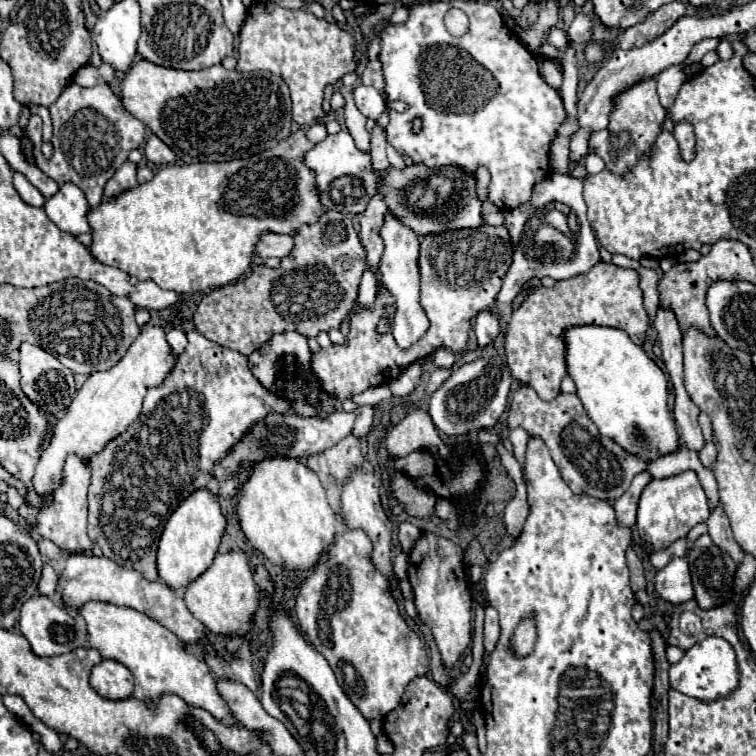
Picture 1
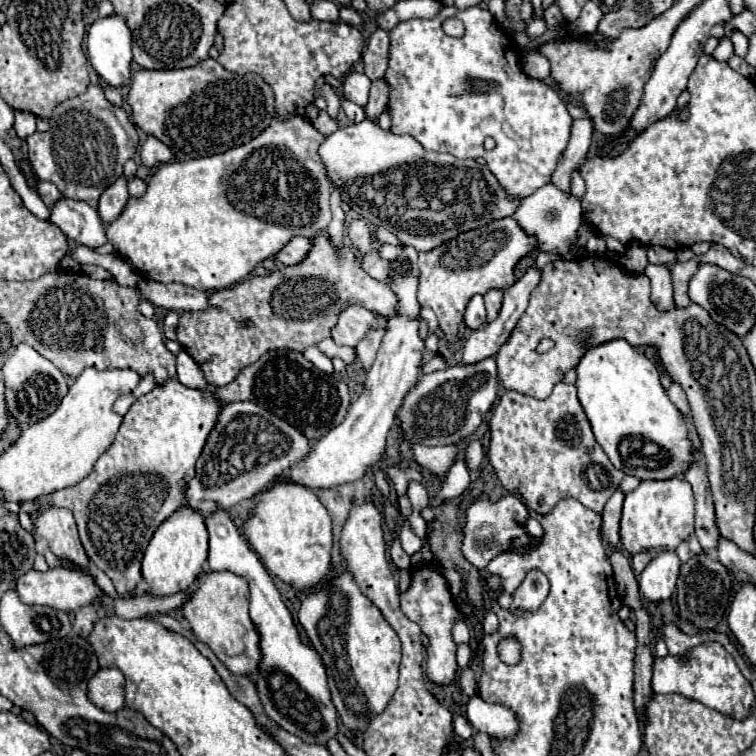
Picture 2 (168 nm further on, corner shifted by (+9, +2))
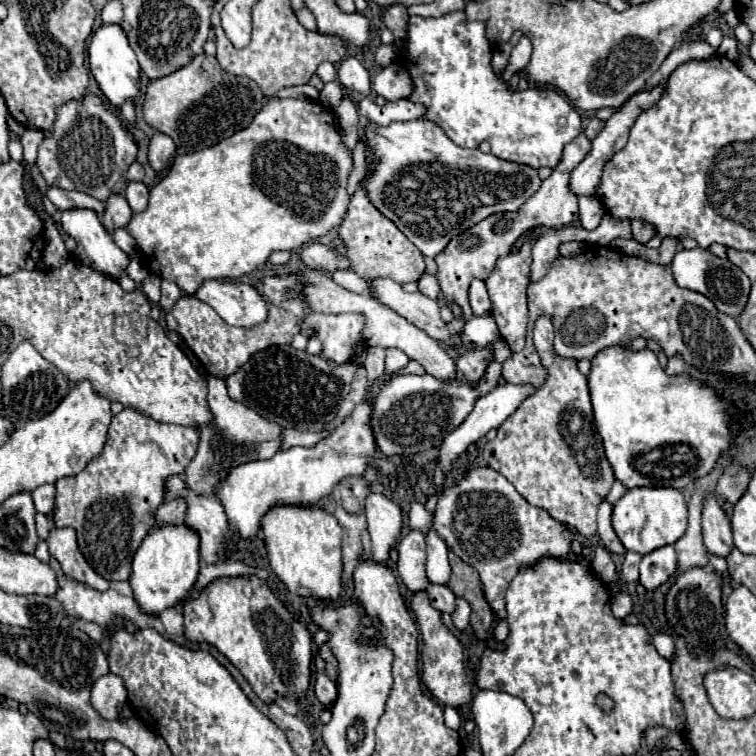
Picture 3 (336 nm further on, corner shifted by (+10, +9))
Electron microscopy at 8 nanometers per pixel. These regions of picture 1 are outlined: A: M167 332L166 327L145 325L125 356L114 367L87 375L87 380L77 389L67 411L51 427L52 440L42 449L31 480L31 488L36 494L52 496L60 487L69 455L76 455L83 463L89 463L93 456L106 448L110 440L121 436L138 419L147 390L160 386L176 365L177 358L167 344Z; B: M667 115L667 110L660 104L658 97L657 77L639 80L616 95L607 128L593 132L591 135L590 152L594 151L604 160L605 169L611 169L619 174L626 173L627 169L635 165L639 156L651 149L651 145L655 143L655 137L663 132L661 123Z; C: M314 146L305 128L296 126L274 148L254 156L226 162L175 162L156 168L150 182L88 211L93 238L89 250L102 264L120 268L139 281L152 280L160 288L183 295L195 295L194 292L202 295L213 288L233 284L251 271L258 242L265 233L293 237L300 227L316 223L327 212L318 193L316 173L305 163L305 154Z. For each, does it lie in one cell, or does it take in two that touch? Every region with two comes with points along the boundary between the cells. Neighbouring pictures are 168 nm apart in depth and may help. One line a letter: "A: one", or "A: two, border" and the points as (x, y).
A: one
B: one
C: one

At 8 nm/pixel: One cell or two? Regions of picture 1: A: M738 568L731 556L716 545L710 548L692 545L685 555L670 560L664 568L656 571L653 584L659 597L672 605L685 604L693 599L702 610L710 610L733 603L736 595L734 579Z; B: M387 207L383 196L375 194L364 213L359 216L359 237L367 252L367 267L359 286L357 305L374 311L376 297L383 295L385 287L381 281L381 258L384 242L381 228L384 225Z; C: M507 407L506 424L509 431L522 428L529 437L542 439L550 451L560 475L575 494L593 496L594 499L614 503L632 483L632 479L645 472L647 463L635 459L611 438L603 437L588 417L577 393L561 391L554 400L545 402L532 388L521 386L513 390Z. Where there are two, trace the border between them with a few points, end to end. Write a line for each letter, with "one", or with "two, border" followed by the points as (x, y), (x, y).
A: two, border (685, 555), (693, 588), (693, 599)
B: two, border (368, 268), (375, 277), (375, 294), (377, 296)
C: one

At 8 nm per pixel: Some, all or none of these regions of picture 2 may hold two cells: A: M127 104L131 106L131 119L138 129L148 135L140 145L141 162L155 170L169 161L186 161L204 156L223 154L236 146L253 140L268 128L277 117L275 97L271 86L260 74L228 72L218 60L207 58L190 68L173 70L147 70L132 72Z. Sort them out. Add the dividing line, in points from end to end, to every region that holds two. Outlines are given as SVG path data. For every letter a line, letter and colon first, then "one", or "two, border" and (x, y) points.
A: two, border (148, 135), (154, 135), (162, 141), (171, 150), (174, 159)

